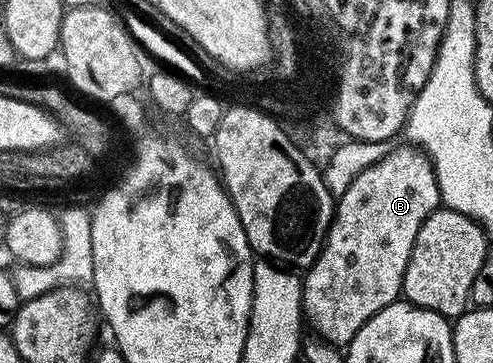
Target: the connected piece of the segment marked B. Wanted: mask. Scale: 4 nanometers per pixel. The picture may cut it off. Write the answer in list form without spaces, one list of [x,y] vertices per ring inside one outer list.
[[[415,146],[403,147],[387,151],[376,164],[362,170],[362,174],[358,174],[358,178],[354,178],[354,182],[350,182],[350,186],[338,197],[324,249],[303,277],[303,319],[312,323],[311,331],[320,335],[326,343],[347,346],[354,334],[362,330],[364,323],[378,314],[378,310],[401,299],[404,271],[410,262],[418,230],[429,214],[441,207],[436,170],[428,159],[428,153]]]

